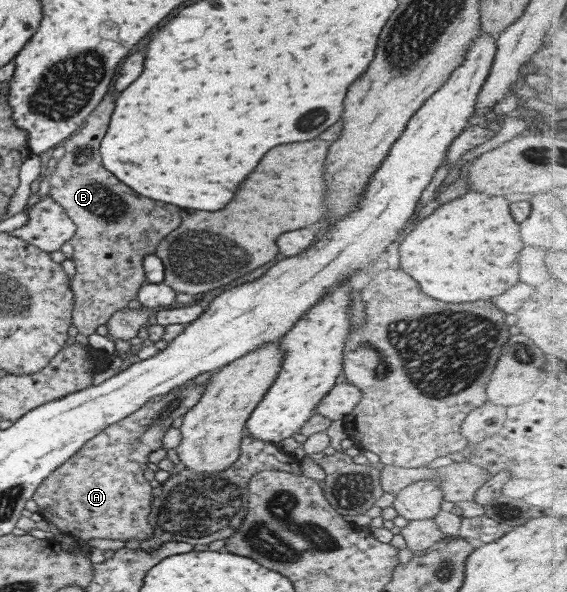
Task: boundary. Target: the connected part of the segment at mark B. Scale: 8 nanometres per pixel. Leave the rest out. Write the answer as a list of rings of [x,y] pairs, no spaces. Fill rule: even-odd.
[[[108,92],[102,98],[102,102],[92,110],[92,114],[82,122],[82,126],[64,139],[64,144],[62,144],[65,151],[64,156],[57,160],[54,172],[47,177],[50,184],[48,196],[60,205],[75,225],[74,234],[69,240],[70,246],[73,248],[72,256],[69,259],[74,263],[75,270],[69,282],[74,296],[71,319],[77,334],[86,337],[94,334],[95,328],[105,324],[116,310],[127,308],[128,302],[137,300],[138,290],[147,284],[141,261],[146,255],[154,254],[158,242],[180,224],[180,208],[176,208],[172,204],[164,204],[164,202],[144,198],[144,196],[128,190],[128,186],[120,184],[112,174],[108,174],[108,170],[102,168],[100,156],[98,156],[98,142],[106,132],[108,118],[112,114],[116,96],[118,96],[116,92]],[[114,236],[128,236],[130,242],[134,240],[134,242],[140,242],[146,246],[118,246],[118,248],[108,246],[108,240]]]

